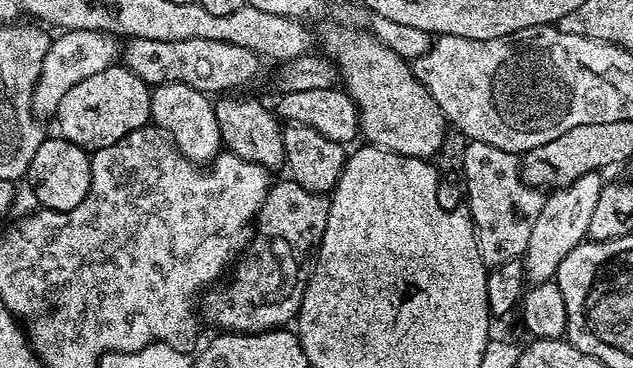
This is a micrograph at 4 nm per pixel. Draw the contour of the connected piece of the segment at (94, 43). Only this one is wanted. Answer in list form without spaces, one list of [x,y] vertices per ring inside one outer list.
[[[68,29],[59,32],[57,36],[51,40],[48,51],[44,55],[38,82],[32,91],[30,106],[35,117],[39,119],[53,118],[57,114],[60,99],[68,95],[68,91],[77,81],[88,79],[88,75],[96,75],[96,71],[104,71],[115,64],[120,57],[120,45],[117,45],[119,42],[111,34]]]

